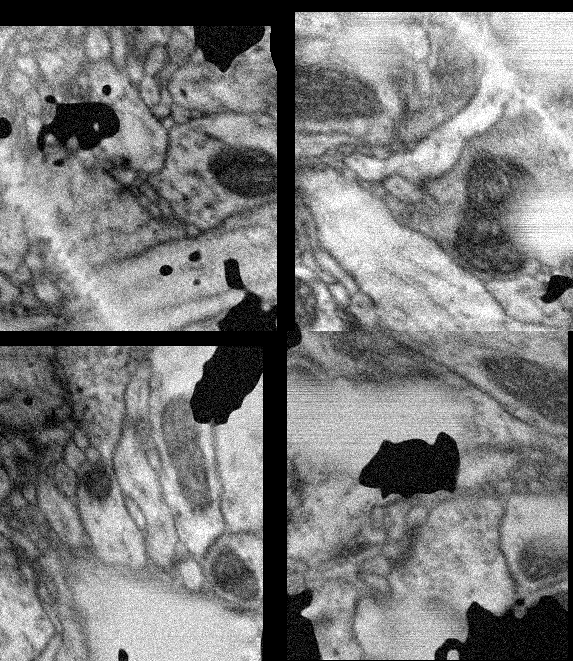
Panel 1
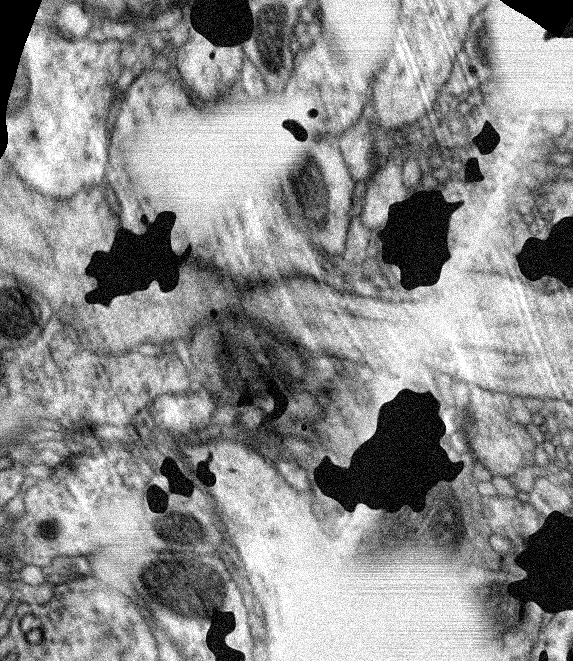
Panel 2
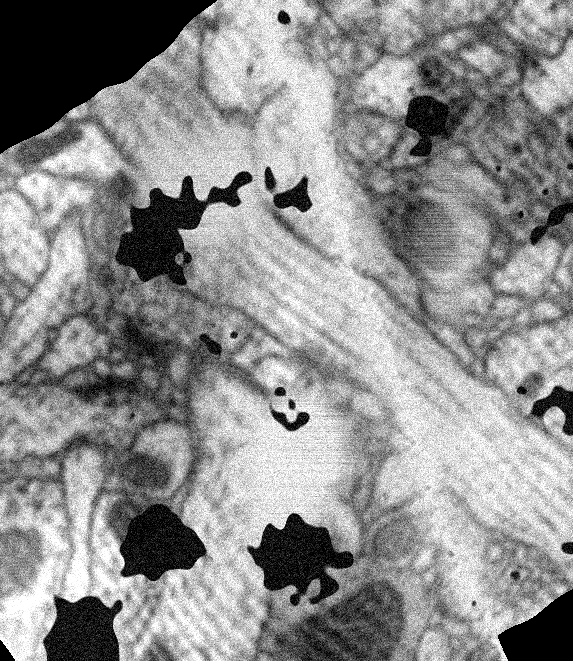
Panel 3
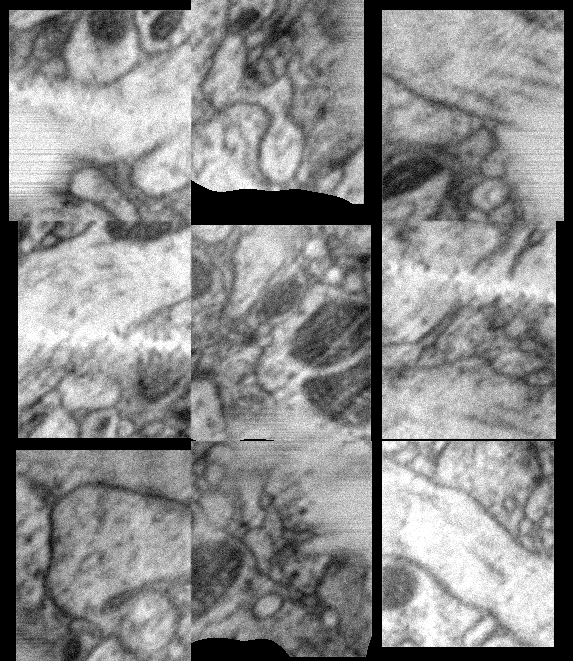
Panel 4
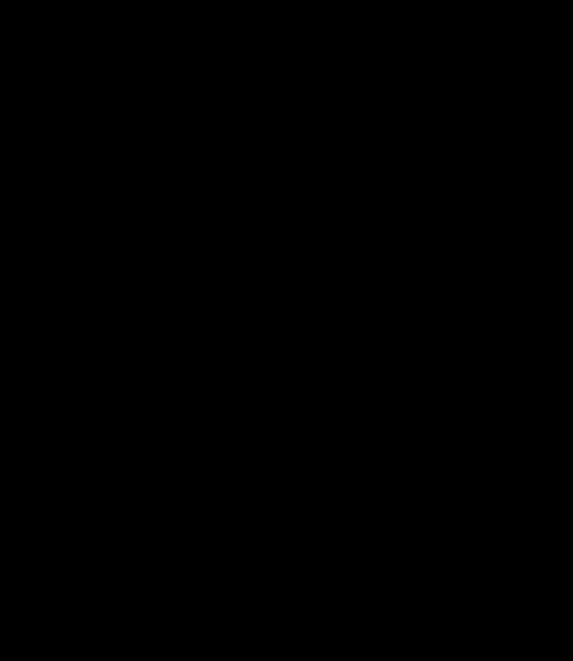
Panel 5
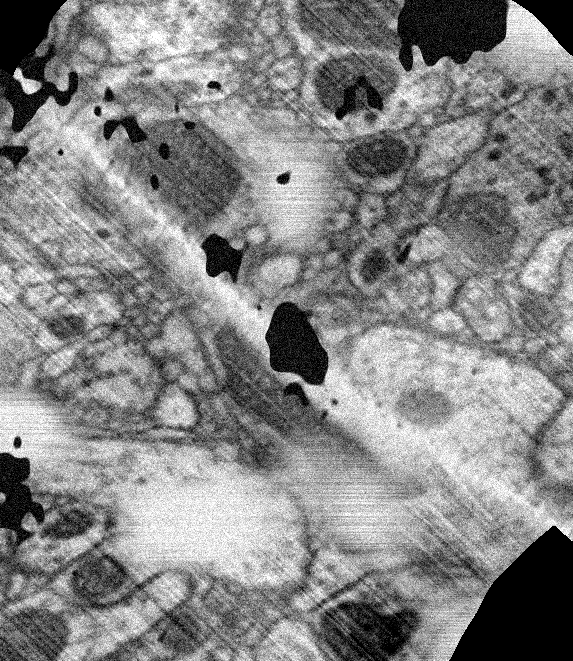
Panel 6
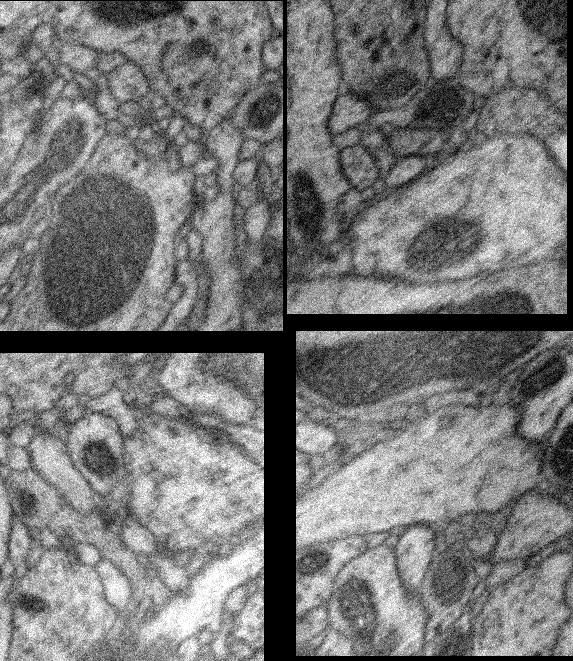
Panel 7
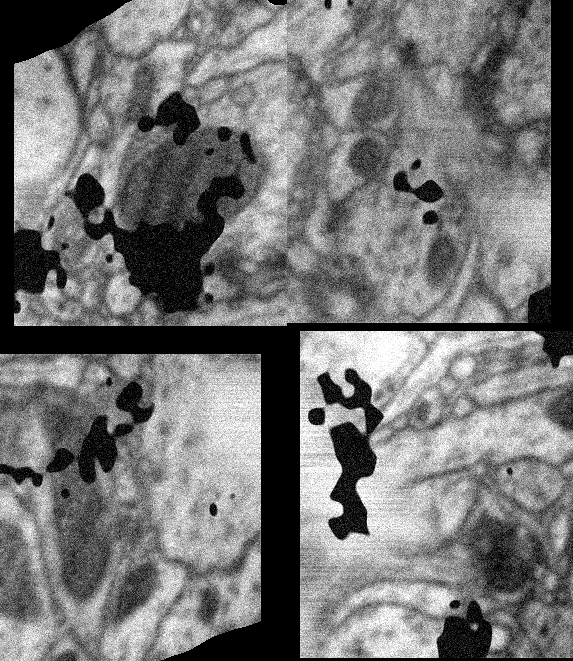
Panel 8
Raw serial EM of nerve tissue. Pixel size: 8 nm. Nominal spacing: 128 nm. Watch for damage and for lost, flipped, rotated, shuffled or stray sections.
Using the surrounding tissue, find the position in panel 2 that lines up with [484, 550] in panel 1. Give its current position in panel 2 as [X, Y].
[137, 498]

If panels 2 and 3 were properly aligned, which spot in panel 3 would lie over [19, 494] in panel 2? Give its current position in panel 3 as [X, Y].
[45, 383]

